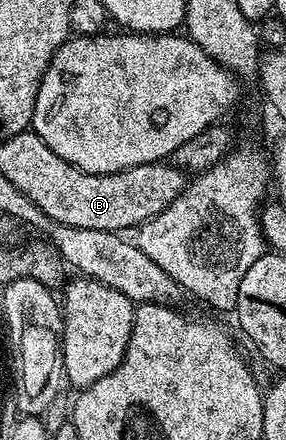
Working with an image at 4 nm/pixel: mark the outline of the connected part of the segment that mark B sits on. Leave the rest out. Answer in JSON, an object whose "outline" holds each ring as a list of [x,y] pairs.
{"outline":[[[162,160],[151,164],[139,164],[135,168],[120,170],[114,174],[95,174],[95,180],[105,180],[105,184],[49,184],[45,186],[45,178],[41,178],[41,186],[20,186],[19,192],[27,196],[40,208],[44,214],[51,216],[51,220],[57,220],[60,224],[70,225],[71,228],[110,230],[114,232],[132,231],[140,227],[141,223],[159,216],[171,200],[175,200],[185,191],[187,185],[186,171],[178,170],[168,161]]]}

